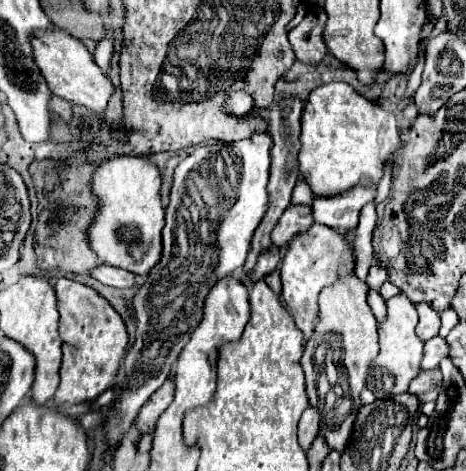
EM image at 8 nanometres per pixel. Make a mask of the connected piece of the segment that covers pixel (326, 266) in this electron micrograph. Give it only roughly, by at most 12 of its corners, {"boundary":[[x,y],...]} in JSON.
{"boundary":[[314,224],[288,244],[282,298],[304,332],[320,288],[356,270],[350,240]]}

